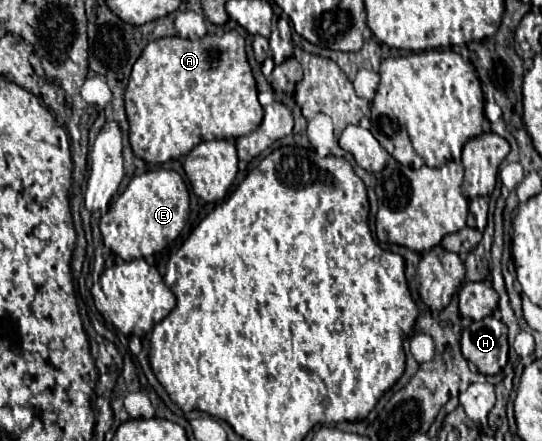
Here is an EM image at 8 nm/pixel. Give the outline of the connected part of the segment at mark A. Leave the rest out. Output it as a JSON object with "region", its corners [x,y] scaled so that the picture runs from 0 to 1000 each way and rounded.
{"region":[[[424,68],[413,82],[380,77],[369,91],[343,91],[332,82],[295,86],[269,104],[229,209],[229,245],[236,263],[236,313],[247,349],[277,372],[303,372],[310,363],[339,358],[369,317],[435,317],[469,299],[483,277],[483,240],[476,231],[472,181],[454,136],[450,86]]]}

